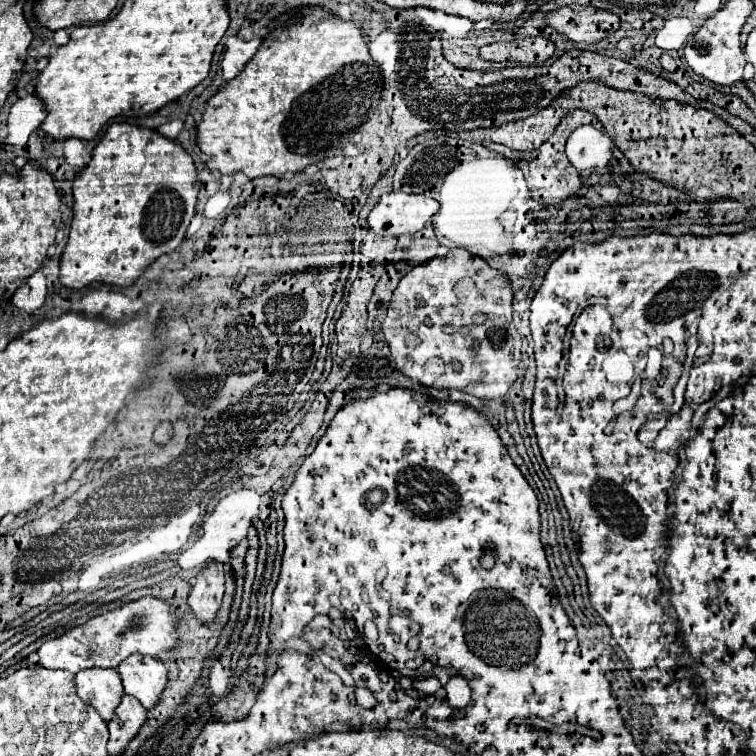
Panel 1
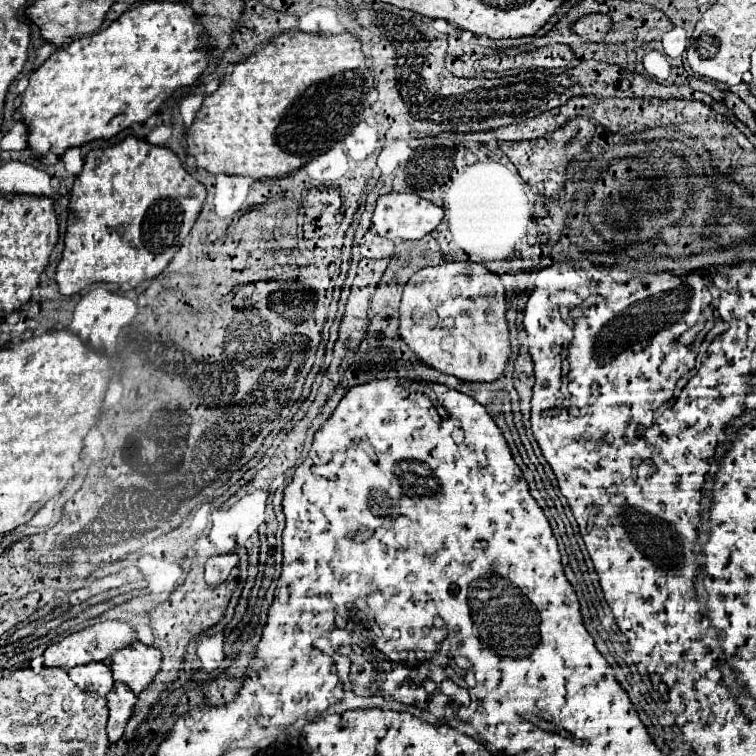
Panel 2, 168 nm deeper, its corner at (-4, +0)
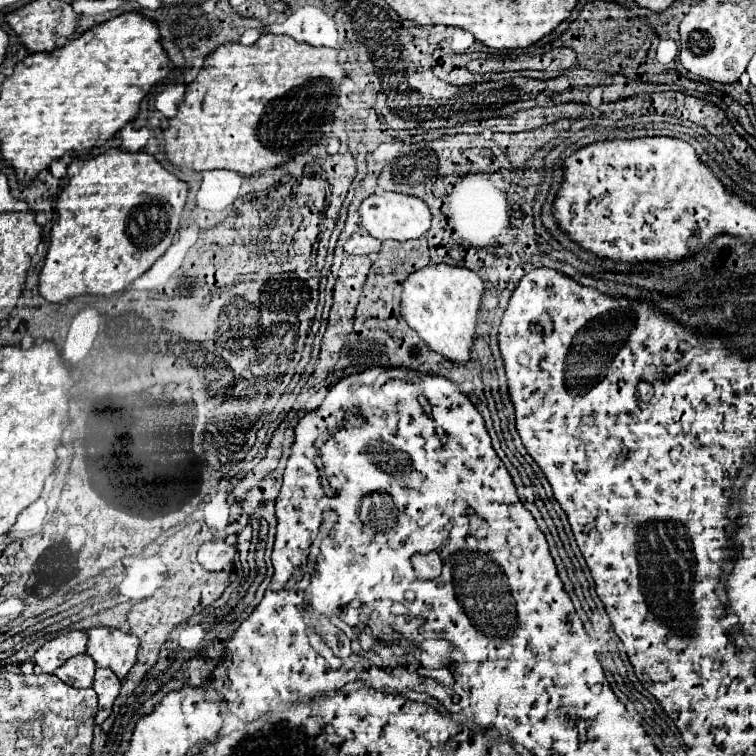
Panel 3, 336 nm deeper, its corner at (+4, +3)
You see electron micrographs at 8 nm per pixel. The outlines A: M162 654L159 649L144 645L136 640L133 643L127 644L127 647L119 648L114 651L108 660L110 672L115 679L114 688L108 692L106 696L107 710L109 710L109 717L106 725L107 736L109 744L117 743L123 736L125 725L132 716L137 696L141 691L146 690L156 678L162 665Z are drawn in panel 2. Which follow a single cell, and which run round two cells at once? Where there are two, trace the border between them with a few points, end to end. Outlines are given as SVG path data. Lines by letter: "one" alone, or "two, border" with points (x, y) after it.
A: two, border (115, 681), (122, 682), (136, 696)

